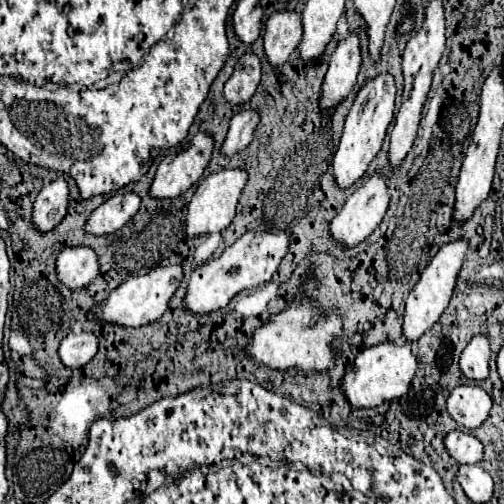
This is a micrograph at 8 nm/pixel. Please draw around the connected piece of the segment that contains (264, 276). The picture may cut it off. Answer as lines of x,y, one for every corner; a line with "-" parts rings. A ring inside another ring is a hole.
260,231
244,233
234,245
224,249
224,253
218,259
198,265
192,271
188,291
182,301
184,311
194,315
218,311
224,309
234,295
268,283
276,273
282,257
286,255
288,245
290,245
290,237
286,233
260,233

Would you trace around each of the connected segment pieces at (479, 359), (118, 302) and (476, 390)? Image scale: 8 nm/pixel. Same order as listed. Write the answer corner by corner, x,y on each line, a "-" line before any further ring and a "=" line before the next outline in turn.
476,335
462,351
458,365
466,379
480,381
488,377
488,361
490,361
490,343
484,335
=
160,267
156,271
150,271
140,277
132,277
126,283
118,285
102,303
98,303
92,313
96,321
100,323
112,323
112,325
122,325
122,327
142,327
158,317
168,309
168,301
174,295
176,287
180,285
182,279
182,267
=
460,385
452,389
446,399
446,411
456,423
464,425
466,429
480,427
486,421
490,407
490,395
478,385

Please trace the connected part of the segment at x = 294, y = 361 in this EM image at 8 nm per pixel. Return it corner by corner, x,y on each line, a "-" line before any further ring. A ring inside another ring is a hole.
306,299
288,305
282,313
270,317
266,325
262,325
252,343
244,349
256,361
272,367
272,369
300,369
300,371
326,371
332,367
336,359
336,351
332,351
332,339
342,333
342,319
334,313
326,317
320,309
312,307

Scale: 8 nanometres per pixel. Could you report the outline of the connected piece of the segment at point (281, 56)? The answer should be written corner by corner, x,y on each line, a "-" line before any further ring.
278,11
264,29
264,55
272,67
286,63
302,39
302,17
296,11

